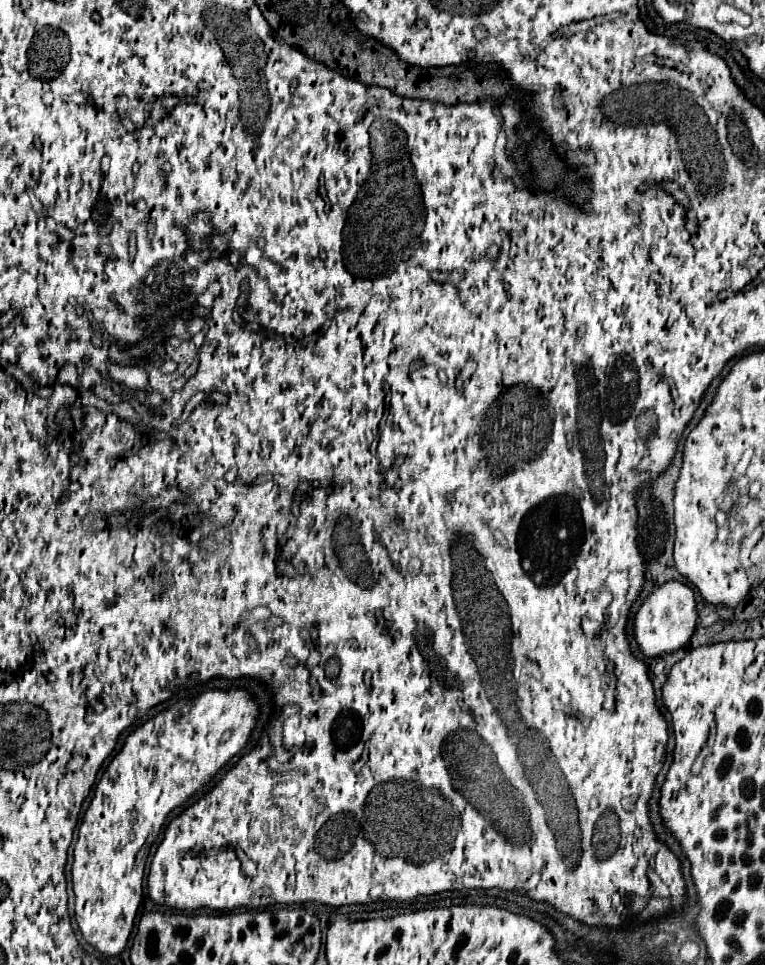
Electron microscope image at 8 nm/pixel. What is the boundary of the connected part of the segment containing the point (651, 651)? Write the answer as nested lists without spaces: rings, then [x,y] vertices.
[[[667,581],[659,587],[655,587],[639,605],[639,609],[633,615],[633,637],[637,643],[637,649],[647,659],[657,659],[667,653],[673,653],[677,649],[683,649],[689,645],[691,637],[697,629],[697,601],[693,589],[679,581]]]

